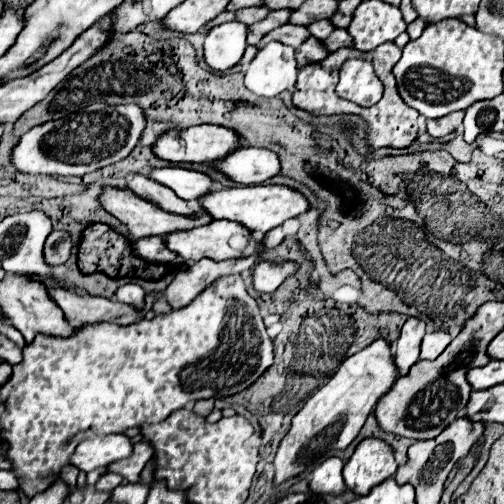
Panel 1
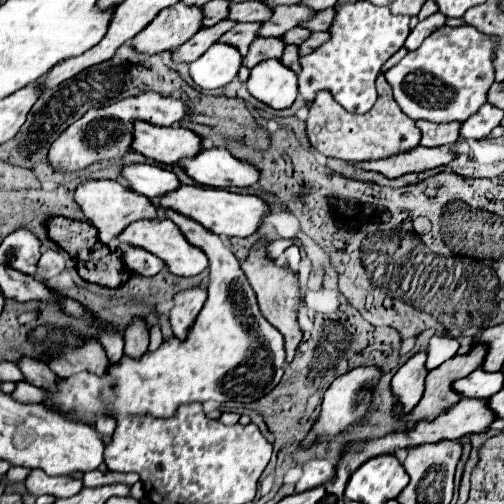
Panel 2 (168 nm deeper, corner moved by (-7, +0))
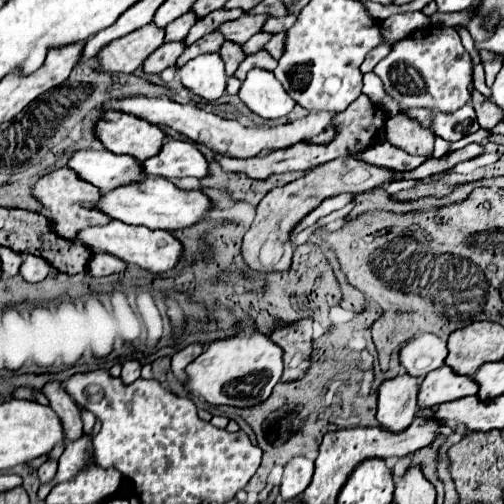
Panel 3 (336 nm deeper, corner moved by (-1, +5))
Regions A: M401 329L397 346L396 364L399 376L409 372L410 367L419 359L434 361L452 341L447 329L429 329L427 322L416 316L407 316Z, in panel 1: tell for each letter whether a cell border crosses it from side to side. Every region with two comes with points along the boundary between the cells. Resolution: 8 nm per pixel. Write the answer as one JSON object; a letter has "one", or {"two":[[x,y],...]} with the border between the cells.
{"A":{"two":[[428,328],[420,342],[419,358]]}}

